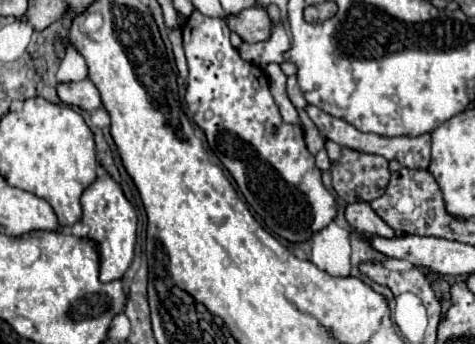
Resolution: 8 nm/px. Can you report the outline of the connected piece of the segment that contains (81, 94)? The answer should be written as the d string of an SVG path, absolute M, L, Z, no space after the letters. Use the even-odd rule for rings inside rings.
M83 79L83 81L77 81L77 83L59 83L57 93L59 93L63 103L79 107L79 109L89 111L89 113L101 107L99 91L95 89L91 79Z

